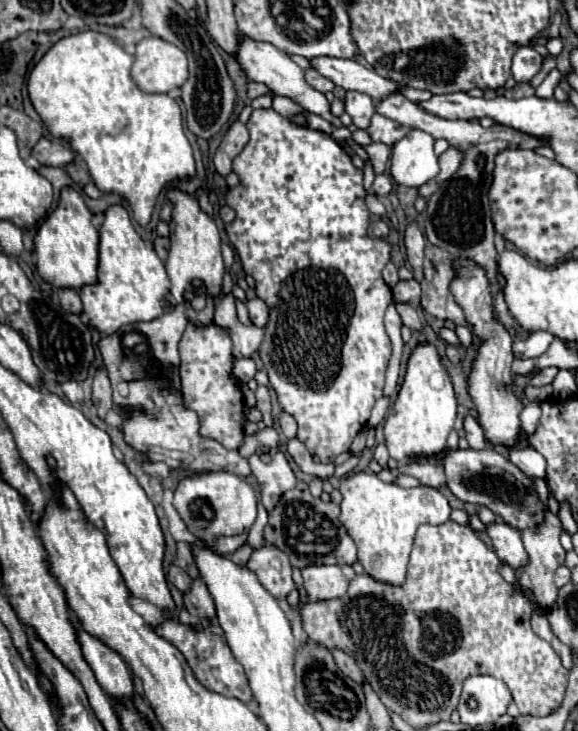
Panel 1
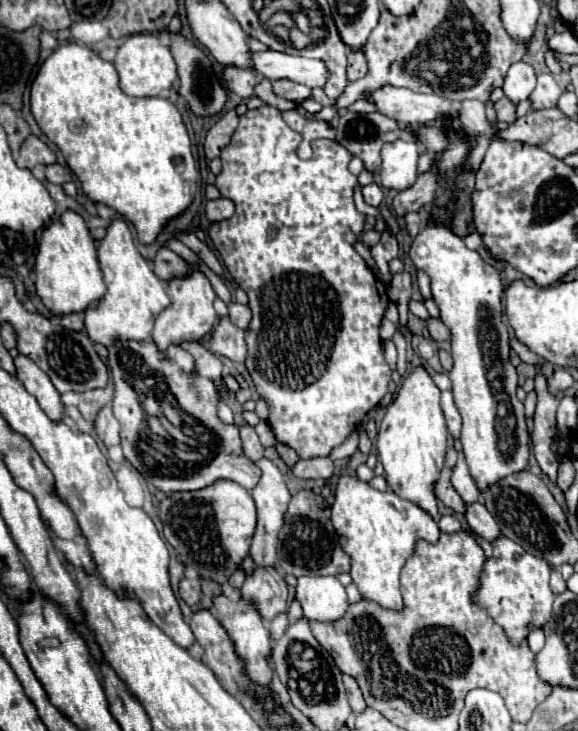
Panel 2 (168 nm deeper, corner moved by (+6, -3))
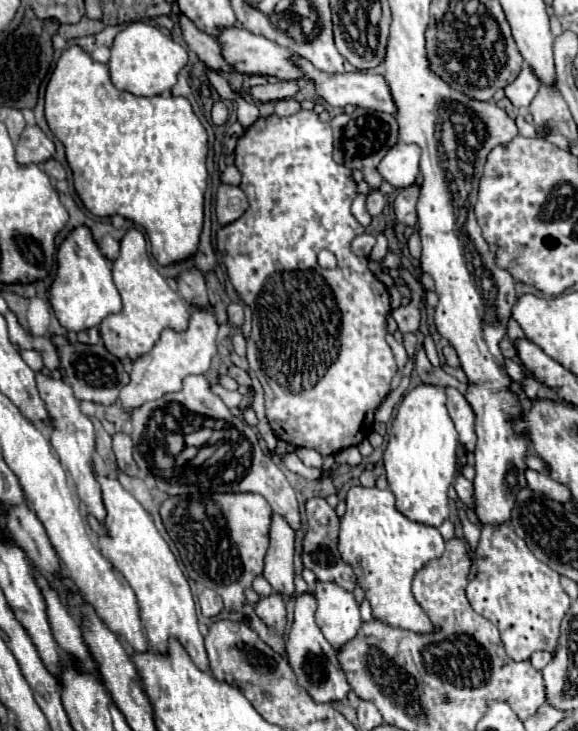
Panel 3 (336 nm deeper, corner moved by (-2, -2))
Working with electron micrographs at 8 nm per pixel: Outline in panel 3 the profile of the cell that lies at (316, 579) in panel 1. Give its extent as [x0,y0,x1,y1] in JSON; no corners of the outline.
[311,580,359,650]

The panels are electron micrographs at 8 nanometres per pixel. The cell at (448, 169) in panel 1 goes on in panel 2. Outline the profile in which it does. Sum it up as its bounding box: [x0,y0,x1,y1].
[393,171,437,215]

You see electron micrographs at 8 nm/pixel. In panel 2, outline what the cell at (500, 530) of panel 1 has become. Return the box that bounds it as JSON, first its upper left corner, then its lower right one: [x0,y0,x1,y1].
[465,501,501,543]

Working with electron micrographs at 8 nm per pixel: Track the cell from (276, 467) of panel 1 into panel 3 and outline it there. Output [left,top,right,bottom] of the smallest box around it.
[263,514,295,596]

